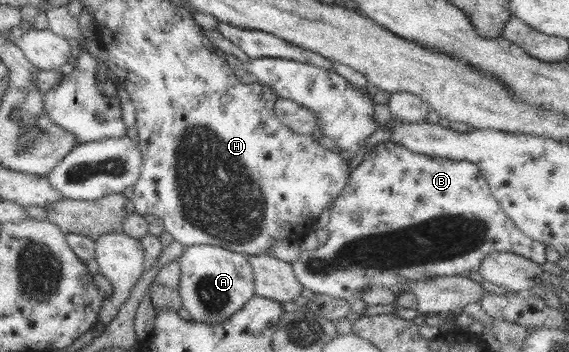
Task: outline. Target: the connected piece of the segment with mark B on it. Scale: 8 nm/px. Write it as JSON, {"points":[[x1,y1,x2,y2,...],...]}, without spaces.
{"points":[[391,141,381,142,374,150,350,173,349,181,343,191,335,198,333,208,331,208,331,218,329,218,329,239,326,244,320,245,315,250,304,250,298,255,294,263,290,263,294,270,294,275,303,288,311,290,314,294,329,295,336,299,343,299,349,304,362,300,362,292,371,287,383,287,384,289,396,290,396,287,406,287,410,289,410,283,415,281,426,281,433,277,461,276,466,277,468,272,477,272,487,254,496,251,511,252,520,257,529,259,539,266,547,262,547,244,531,239,525,235,514,221,503,211,499,202,493,197,487,180,480,172,480,167,469,160,457,161,444,157,415,153,403,145]]}

